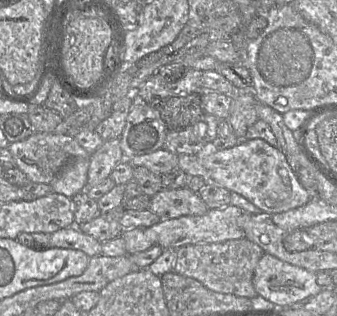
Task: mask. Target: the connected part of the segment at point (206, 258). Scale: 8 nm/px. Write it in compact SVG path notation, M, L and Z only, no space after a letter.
M245 237L222 243L186 245L176 249L173 271L199 281L210 290L252 299L258 295L253 285L255 268L264 253L259 245Z

